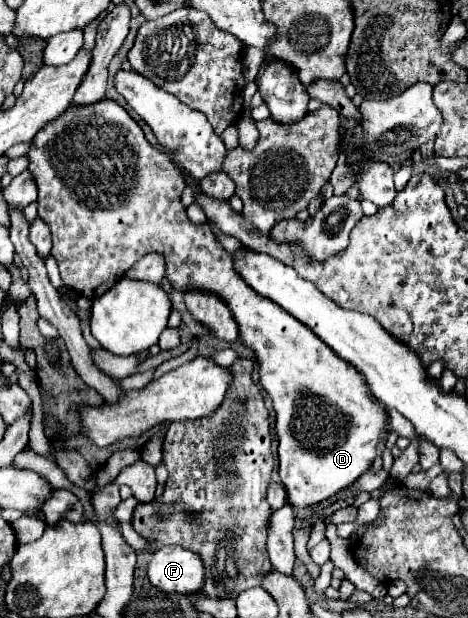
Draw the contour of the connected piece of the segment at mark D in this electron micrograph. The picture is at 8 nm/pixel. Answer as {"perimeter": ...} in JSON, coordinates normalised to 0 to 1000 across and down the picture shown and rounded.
{"perimeter":[[[214,162],[214,165],[205,165],[197,172],[179,172],[179,175],[145,175],[137,181],[137,188],[120,191],[115,197],[107,197],[98,207],[90,207],[73,220],[68,239],[60,246],[60,256],[64,256],[60,275],[73,282],[73,291],[77,291],[77,301],[81,301],[81,350],[90,356],[98,356],[103,366],[107,366],[107,372],[111,372],[111,414],[124,424],[132,456],[145,466],[154,466],[167,479],[179,479],[188,485],[205,485],[209,479],[218,479],[222,472],[231,472],[265,447],[265,440],[291,421],[299,421],[316,408],[342,408],[355,417],[355,447],[359,447],[359,453],[363,453],[363,460],[372,466],[389,466],[389,469],[397,469],[397,466],[423,466],[423,469],[440,469],[440,472],[462,472],[474,485],[483,485],[483,492],[491,495],[491,502],[496,502],[496,508],[500,508],[500,515],[504,515],[504,521],[513,528],[513,547],[517,547],[517,553],[530,563],[543,566],[543,576],[547,576],[547,586],[551,586],[551,605],[556,605],[560,628],[573,634],[573,641],[585,650],[585,663],[590,663],[590,699],[594,699],[594,712],[598,712],[598,718],[594,718],[594,735],[598,735],[598,777],[603,777],[603,783],[611,790],[611,799],[615,799],[615,809],[620,809],[624,819],[654,822],[662,816],[679,816],[688,809],[701,809],[718,796],[752,786],[791,757],[791,751],[799,748],[799,741],[808,735],[812,712],[829,702],[833,680],[829,680],[829,667],[825,667],[821,654],[808,650],[791,638],[778,608],[769,608],[769,602],[761,602],[761,595],[752,595],[752,589],[744,589],[739,583],[726,583],[658,528],[641,524],[641,518],[624,515],[615,505],[607,505],[594,492],[577,489],[573,482],[556,482],[530,460],[521,460],[521,453],[496,434],[496,411],[487,411],[479,405],[479,398],[466,392],[466,385],[453,375],[453,366],[449,362],[410,362],[397,353],[397,340],[385,330],[385,314],[397,304],[397,298],[393,298],[393,291],[385,285],[380,269],[359,256],[359,249],[342,246],[338,239],[329,239],[308,223],[303,207],[282,194],[282,188],[256,168],[248,168],[244,162]]]}

